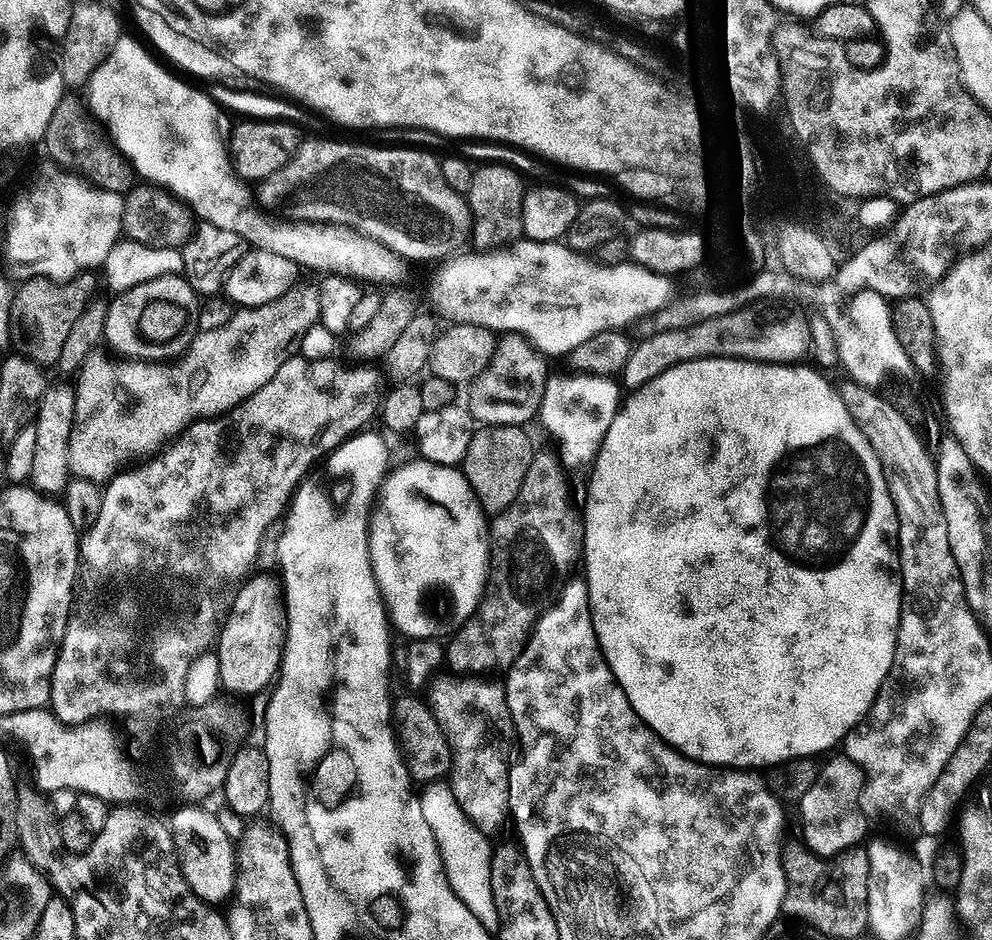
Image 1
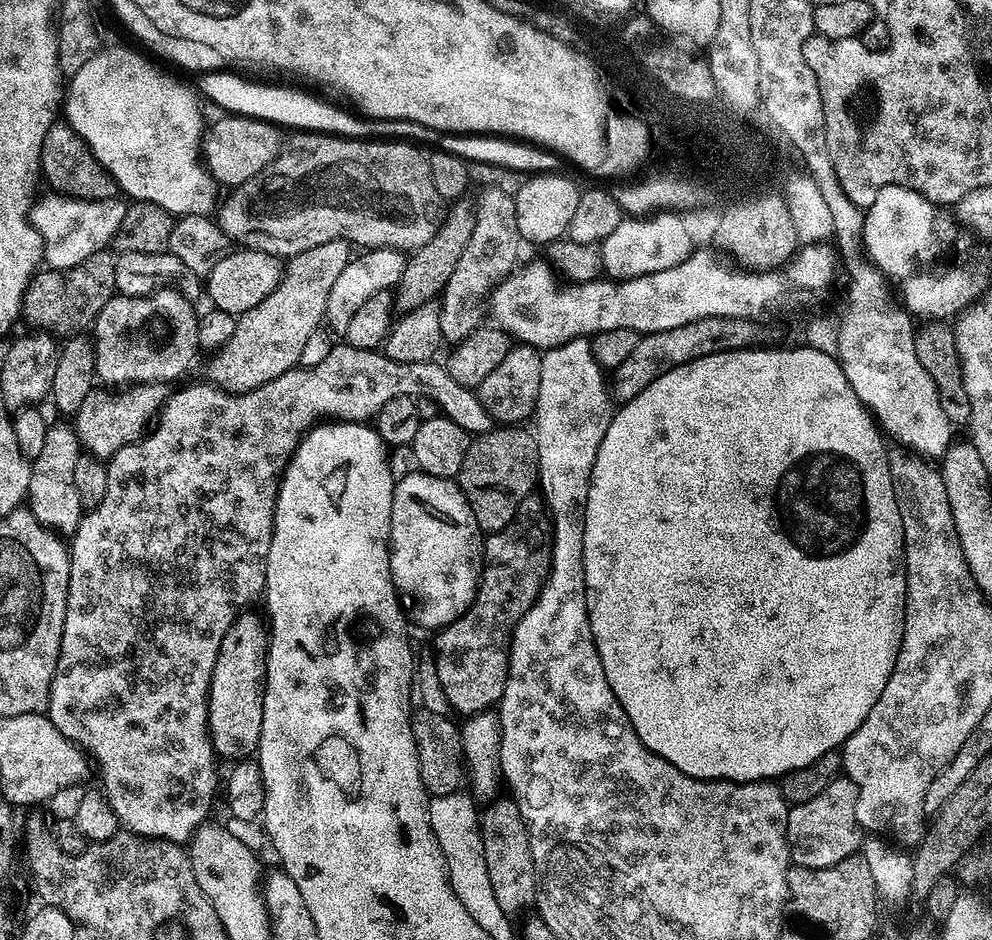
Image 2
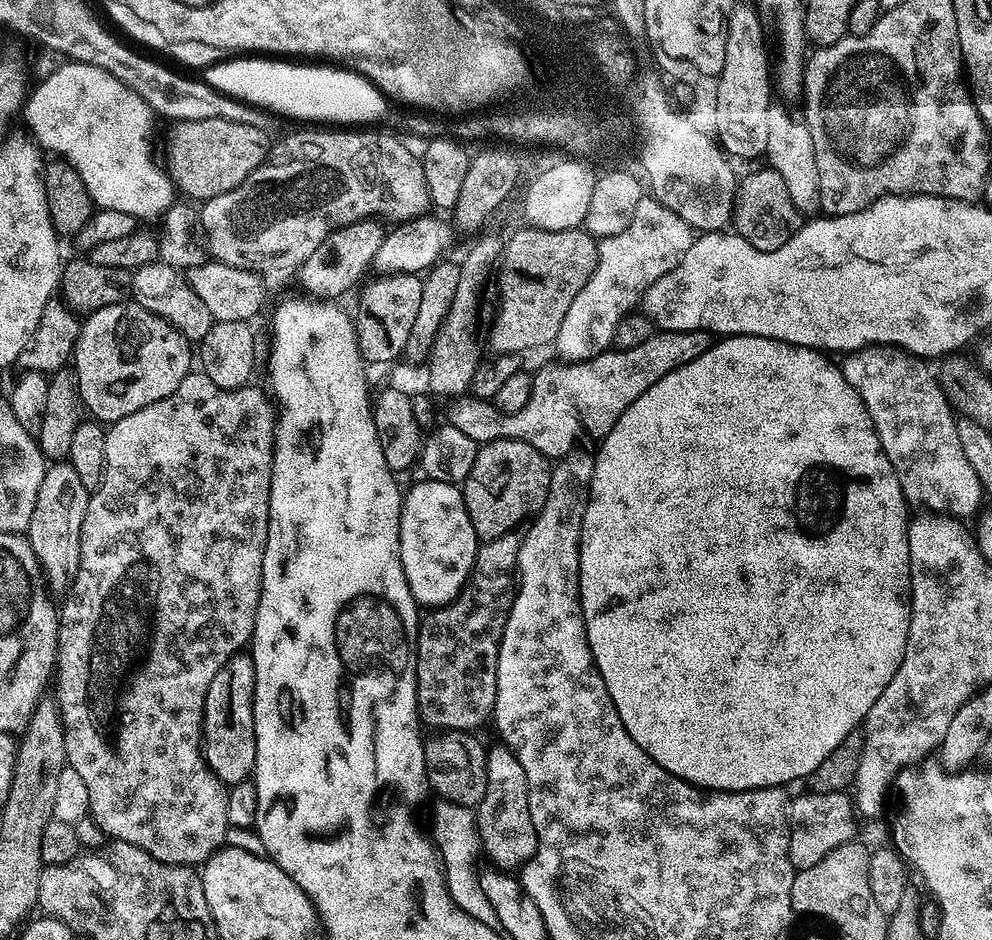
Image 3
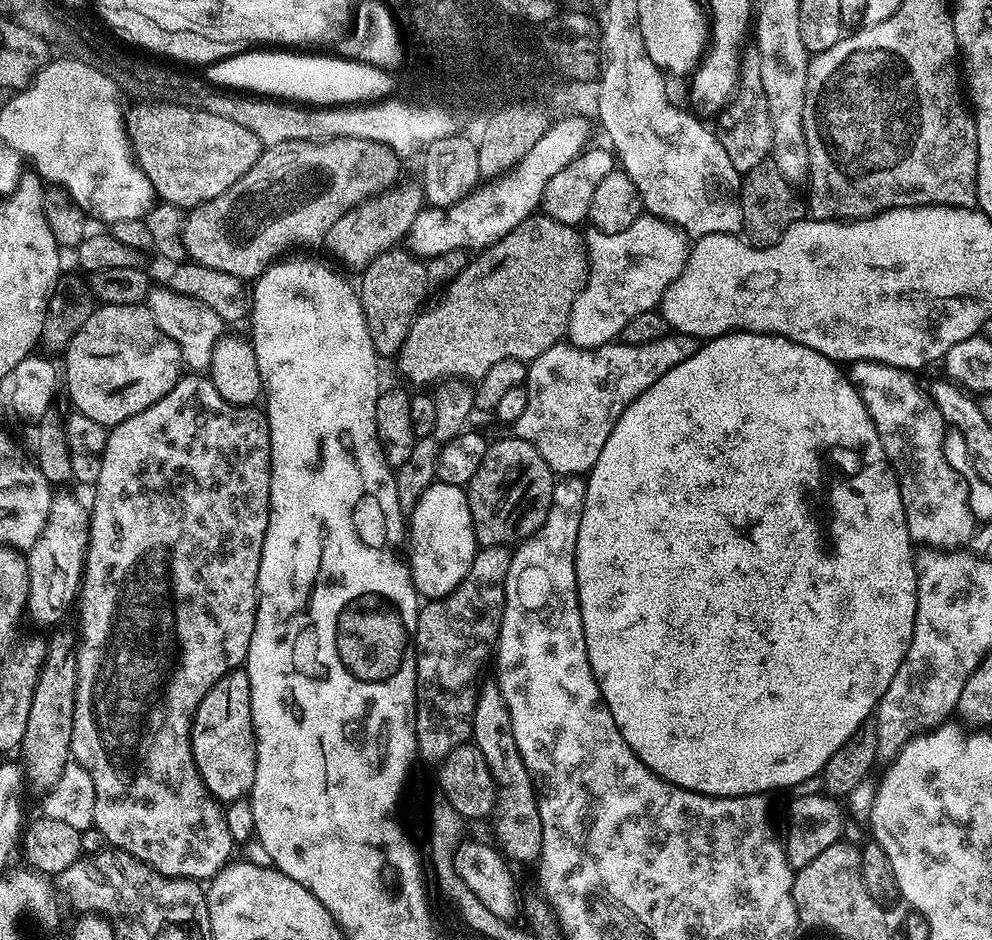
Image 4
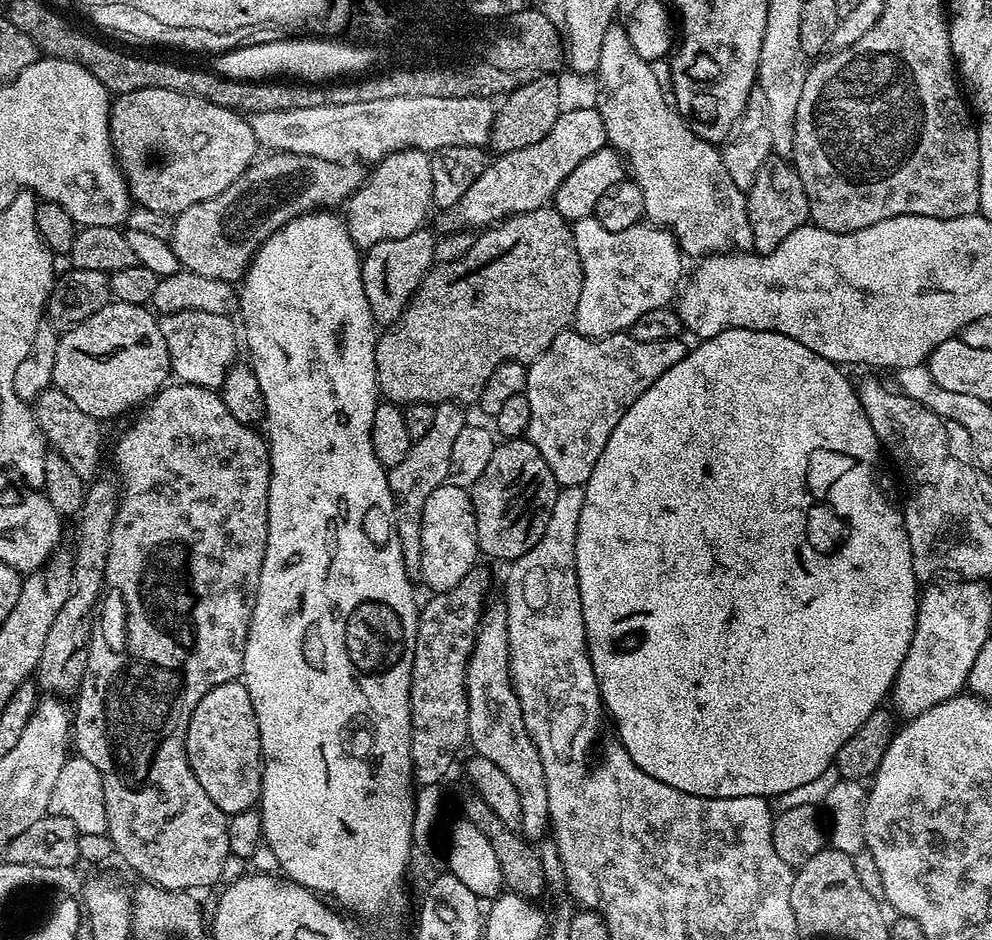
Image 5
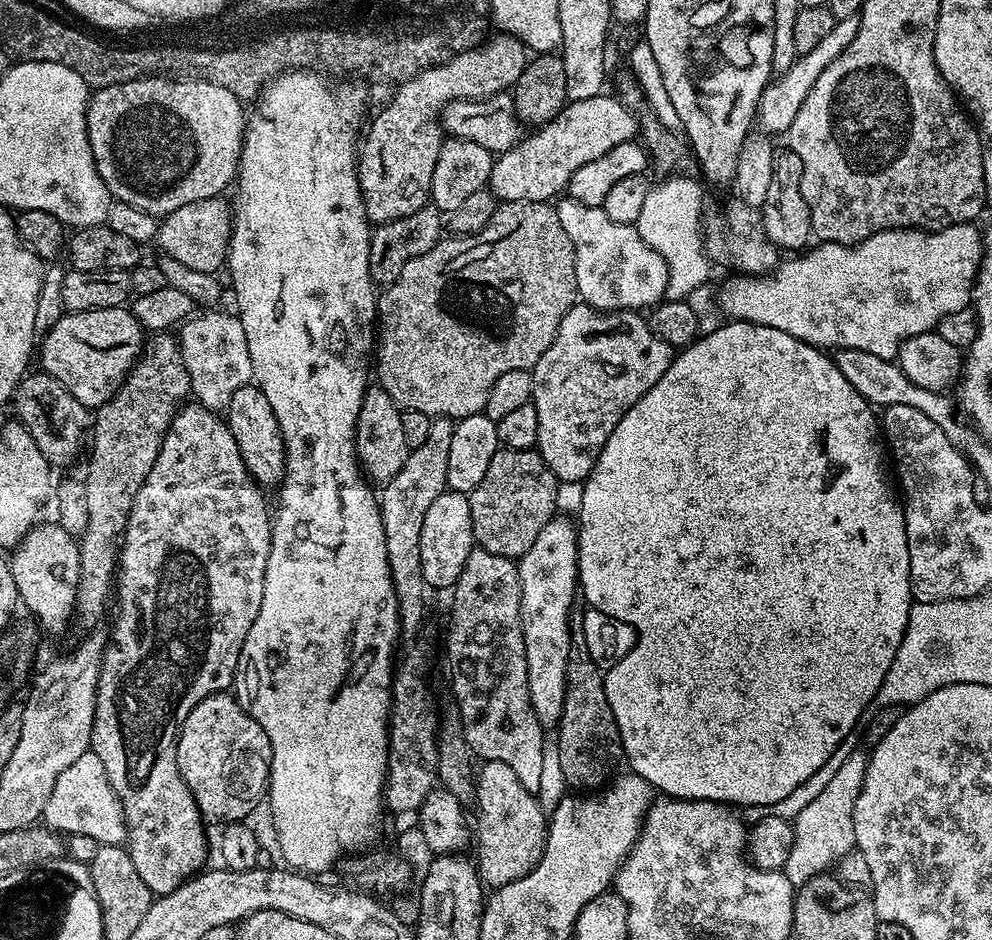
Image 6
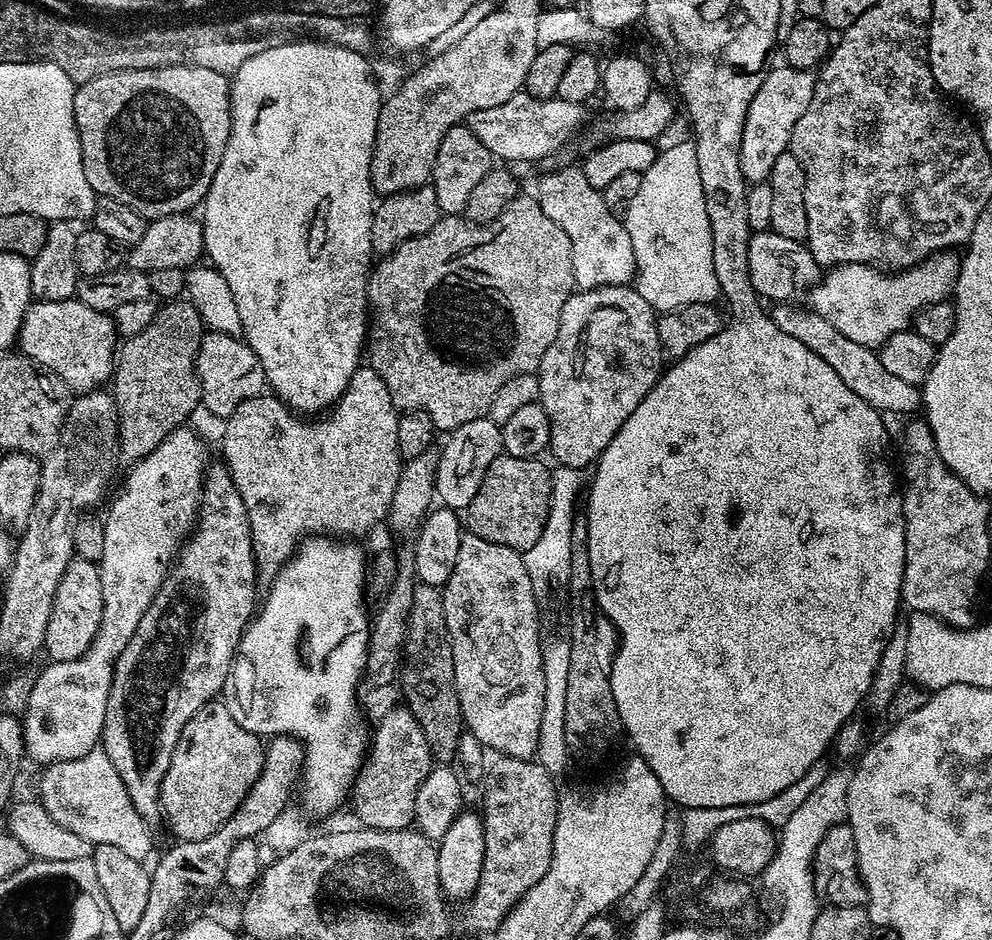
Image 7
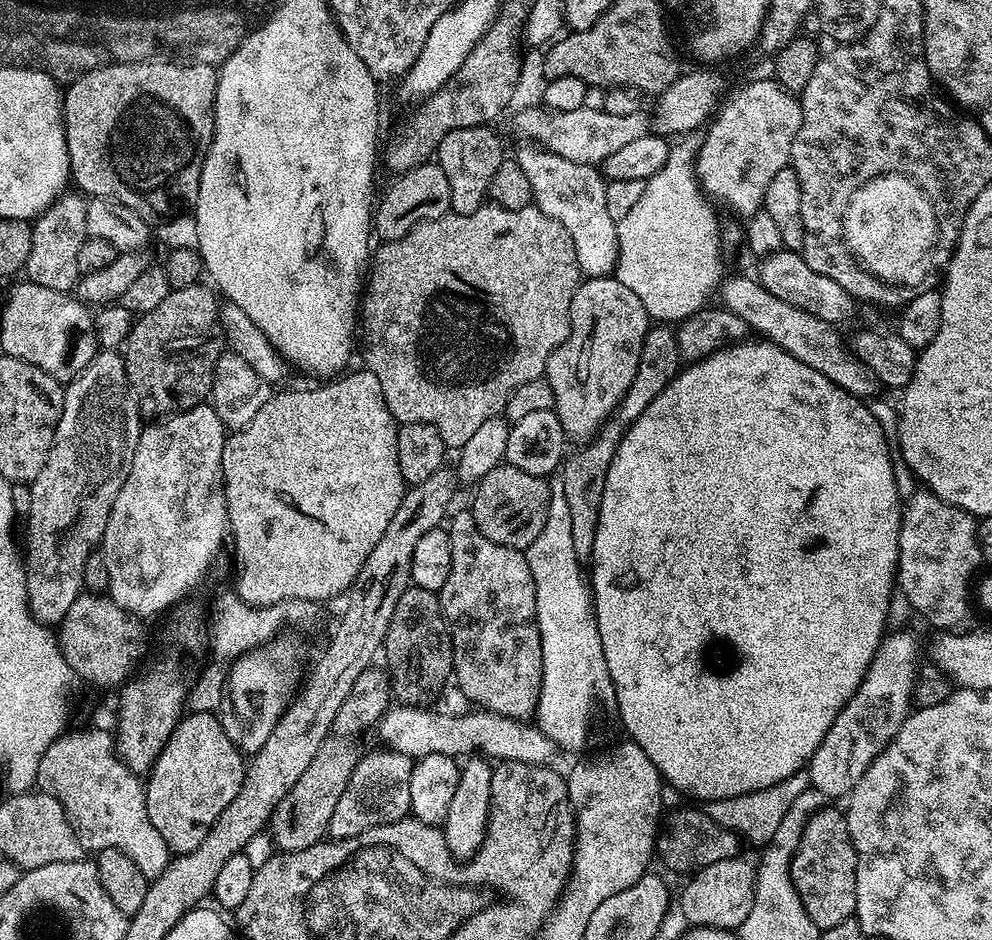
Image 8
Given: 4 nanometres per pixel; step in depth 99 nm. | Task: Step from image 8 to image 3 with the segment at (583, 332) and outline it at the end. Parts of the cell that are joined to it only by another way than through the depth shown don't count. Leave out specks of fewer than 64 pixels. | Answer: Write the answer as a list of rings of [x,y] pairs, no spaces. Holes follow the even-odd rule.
[[[653,331],[642,346],[634,350],[616,348],[598,354],[589,360],[577,362],[555,362],[540,368],[532,376],[530,402],[517,412],[501,412],[492,400],[479,400],[477,396],[465,394],[457,396],[448,408],[447,423],[453,424],[466,438],[478,446],[495,440],[517,440],[534,446],[543,456],[563,458],[577,447],[576,435],[585,424],[596,438],[610,434],[614,422],[658,378],[666,378],[670,370],[694,362],[698,354],[706,354],[714,342],[710,332],[666,332]]]

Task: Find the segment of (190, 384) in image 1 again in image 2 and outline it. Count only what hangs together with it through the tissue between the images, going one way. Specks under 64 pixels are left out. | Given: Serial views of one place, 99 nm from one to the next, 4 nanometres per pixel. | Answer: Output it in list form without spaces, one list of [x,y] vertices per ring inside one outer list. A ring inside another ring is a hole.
[[[338,239],[322,242],[322,246],[314,246],[314,250],[302,250],[302,254],[291,257],[283,265],[282,275],[275,290],[266,294],[266,298],[262,298],[262,302],[258,302],[254,310],[246,310],[236,317],[234,334],[230,334],[230,338],[218,354],[220,358],[216,362],[215,383],[230,392],[249,392],[286,374],[286,370],[297,367],[303,361],[300,359],[303,358],[316,327],[325,323],[326,298],[330,298],[330,289],[334,286],[334,281],[338,279],[338,274],[342,274],[342,270],[346,270],[353,255],[353,245],[347,240]],[[163,384],[137,385],[121,392],[124,392],[121,396],[106,396],[99,390],[93,390],[74,415],[74,431],[79,436],[81,445],[93,456],[110,458],[122,446],[141,439],[163,408],[166,399]]]

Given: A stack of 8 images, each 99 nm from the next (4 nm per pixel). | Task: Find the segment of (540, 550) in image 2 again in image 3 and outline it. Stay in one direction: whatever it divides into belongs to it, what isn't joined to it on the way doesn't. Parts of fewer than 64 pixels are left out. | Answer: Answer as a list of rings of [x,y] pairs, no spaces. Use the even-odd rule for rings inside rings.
[[[513,530],[502,538],[485,540],[477,547],[476,561],[470,577],[471,586],[465,586],[451,604],[431,609],[421,619],[416,635],[416,706],[420,719],[432,730],[472,732],[480,730],[496,711],[496,675],[498,650],[518,587],[517,562],[522,536]]]

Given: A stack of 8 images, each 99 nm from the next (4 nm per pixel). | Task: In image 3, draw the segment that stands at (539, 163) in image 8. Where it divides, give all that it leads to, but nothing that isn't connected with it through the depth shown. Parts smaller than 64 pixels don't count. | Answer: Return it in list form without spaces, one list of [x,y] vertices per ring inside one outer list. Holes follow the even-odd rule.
[[[645,198],[638,202],[630,226],[622,234],[614,234],[598,243],[598,262],[590,282],[578,290],[578,298],[570,302],[566,318],[554,341],[554,349],[561,361],[577,362],[589,360],[598,354],[609,351],[616,339],[616,326],[641,303],[644,291],[658,278],[670,274],[686,250],[690,250],[694,239],[694,230],[685,220],[678,218],[674,210],[662,206],[662,202]]]

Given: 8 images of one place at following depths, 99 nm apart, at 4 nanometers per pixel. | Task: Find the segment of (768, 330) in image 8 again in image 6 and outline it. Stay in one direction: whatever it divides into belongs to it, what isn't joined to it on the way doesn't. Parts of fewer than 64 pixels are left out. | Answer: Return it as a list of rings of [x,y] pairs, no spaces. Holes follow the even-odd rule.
[[[849,348],[837,349],[834,354],[836,365],[845,375],[846,380],[873,407],[889,408],[892,405],[911,406],[916,410],[926,414],[928,418],[933,419],[937,424],[944,427],[951,427],[956,411],[955,401],[948,397],[947,393],[925,390],[916,386],[906,374],[902,373],[899,363],[892,360],[879,358],[878,355],[867,354],[862,350],[850,350]]]

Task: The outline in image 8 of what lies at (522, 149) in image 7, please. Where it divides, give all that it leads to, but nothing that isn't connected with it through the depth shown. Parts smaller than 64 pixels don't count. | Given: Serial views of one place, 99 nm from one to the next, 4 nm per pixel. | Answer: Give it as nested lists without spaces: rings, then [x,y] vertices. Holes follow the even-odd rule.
[[[545,106],[522,108],[515,113],[516,132],[525,136],[525,141],[533,145],[548,149],[562,158],[570,158],[570,162],[603,165],[610,154],[614,154],[620,147],[634,142],[634,138],[649,135],[650,116],[639,110],[632,114],[615,115],[604,112],[603,109],[588,109],[586,107],[576,110],[562,110],[555,112]]]

